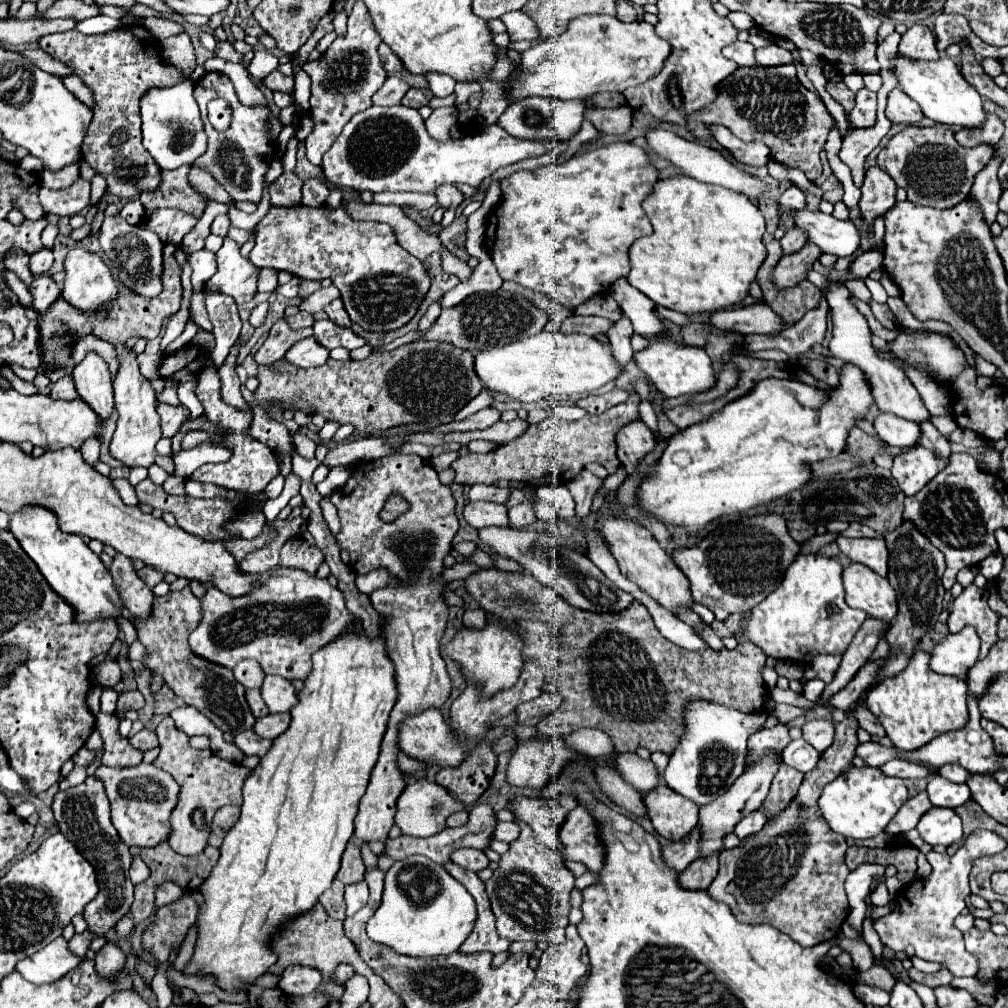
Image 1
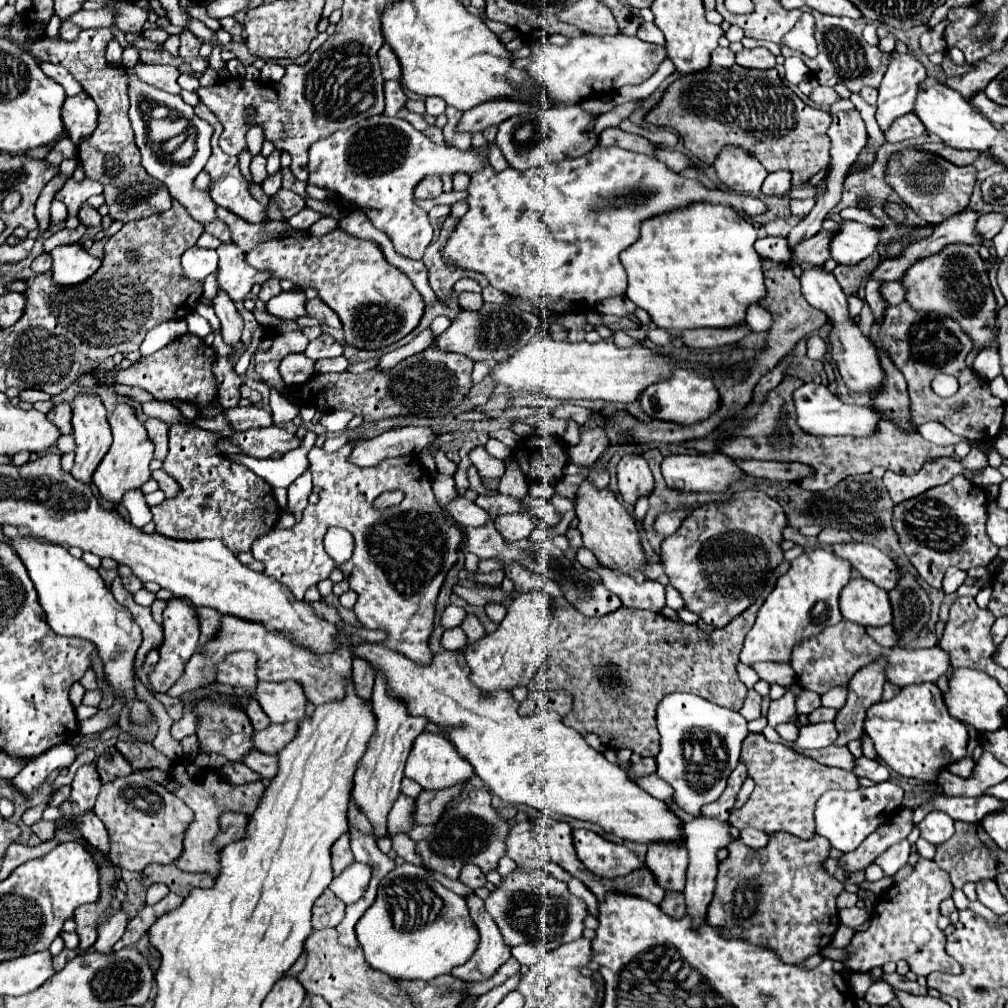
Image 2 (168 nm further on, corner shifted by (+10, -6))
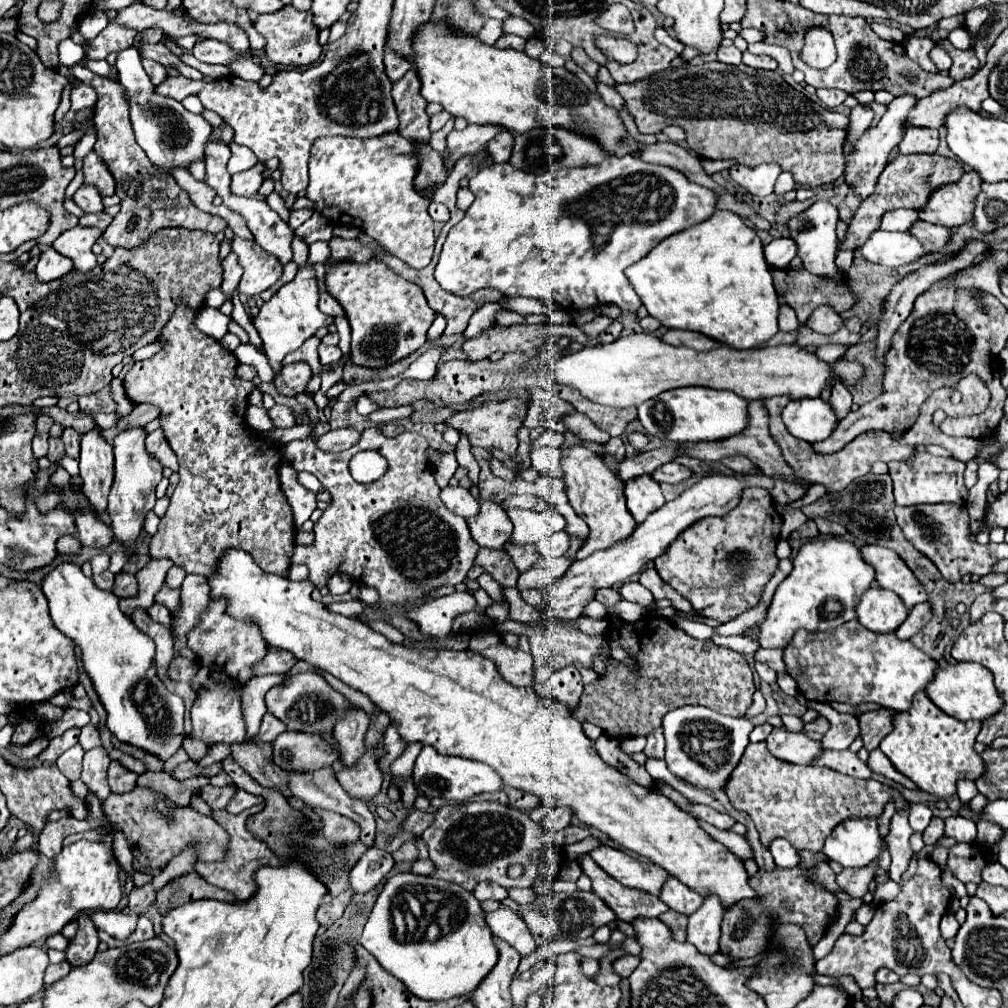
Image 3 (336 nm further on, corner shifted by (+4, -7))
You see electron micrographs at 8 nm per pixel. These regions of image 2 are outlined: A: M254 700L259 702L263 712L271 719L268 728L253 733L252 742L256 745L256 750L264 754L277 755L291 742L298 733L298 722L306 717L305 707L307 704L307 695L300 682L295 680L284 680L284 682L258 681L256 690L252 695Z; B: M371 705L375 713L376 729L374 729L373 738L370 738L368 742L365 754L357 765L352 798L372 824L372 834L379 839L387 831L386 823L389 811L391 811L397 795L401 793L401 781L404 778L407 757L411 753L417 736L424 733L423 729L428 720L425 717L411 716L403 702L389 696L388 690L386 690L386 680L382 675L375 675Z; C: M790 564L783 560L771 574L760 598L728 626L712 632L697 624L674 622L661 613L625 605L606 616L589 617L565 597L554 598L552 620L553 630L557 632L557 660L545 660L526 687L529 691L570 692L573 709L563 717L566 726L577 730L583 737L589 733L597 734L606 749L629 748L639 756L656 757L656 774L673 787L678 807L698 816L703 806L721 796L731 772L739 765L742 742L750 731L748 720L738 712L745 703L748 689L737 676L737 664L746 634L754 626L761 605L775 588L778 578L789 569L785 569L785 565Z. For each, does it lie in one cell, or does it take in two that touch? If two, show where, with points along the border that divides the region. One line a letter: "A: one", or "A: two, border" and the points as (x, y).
A: two, border (272, 723), (283, 723), (292, 720), (297, 723)
B: one
C: two, border (737, 711), (691, 692), (668, 693), (655, 710), (659, 734), (656, 756)

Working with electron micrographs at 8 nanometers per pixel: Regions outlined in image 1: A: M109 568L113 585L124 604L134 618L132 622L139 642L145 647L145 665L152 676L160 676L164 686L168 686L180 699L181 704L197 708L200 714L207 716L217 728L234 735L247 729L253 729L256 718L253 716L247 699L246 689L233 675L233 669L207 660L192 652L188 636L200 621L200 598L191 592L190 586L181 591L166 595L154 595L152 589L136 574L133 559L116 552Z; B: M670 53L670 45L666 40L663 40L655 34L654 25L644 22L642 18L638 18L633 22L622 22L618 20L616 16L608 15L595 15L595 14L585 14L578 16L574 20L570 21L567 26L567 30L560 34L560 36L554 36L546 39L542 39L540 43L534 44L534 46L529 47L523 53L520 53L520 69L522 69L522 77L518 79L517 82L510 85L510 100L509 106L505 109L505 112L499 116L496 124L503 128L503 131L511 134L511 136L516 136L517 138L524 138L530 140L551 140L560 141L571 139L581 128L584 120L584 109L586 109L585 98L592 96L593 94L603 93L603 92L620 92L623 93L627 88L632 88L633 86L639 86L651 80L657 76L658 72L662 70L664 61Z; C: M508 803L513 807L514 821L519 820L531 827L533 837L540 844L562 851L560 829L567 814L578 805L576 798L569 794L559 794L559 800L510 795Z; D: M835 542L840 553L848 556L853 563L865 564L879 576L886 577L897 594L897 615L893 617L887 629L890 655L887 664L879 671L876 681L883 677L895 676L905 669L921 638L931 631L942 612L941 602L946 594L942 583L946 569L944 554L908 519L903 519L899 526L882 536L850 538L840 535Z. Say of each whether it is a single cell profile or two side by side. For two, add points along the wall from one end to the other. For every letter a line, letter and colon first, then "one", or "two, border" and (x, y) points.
A: two, border (154, 595), (149, 613), (145, 616), (134, 617)
B: two, border (512, 100), (526, 95), (583, 100)
C: one
D: two, border (882, 536), (888, 552), (886, 577)

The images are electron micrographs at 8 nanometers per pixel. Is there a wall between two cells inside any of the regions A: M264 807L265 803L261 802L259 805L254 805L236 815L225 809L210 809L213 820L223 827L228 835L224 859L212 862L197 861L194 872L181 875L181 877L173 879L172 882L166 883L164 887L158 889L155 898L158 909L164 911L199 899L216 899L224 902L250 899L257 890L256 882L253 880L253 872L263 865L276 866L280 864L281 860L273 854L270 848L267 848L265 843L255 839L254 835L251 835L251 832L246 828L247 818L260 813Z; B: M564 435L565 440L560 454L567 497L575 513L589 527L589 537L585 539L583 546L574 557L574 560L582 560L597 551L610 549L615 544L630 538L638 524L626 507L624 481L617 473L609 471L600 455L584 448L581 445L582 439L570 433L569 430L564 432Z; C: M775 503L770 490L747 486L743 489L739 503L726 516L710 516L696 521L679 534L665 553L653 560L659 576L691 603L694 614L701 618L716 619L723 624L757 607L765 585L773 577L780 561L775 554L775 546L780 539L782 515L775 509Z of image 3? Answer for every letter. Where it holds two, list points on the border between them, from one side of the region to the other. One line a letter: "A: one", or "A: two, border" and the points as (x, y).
A: two, border (194, 872), (198, 872), (212, 884), (228, 890), (236, 899)
B: one
C: one

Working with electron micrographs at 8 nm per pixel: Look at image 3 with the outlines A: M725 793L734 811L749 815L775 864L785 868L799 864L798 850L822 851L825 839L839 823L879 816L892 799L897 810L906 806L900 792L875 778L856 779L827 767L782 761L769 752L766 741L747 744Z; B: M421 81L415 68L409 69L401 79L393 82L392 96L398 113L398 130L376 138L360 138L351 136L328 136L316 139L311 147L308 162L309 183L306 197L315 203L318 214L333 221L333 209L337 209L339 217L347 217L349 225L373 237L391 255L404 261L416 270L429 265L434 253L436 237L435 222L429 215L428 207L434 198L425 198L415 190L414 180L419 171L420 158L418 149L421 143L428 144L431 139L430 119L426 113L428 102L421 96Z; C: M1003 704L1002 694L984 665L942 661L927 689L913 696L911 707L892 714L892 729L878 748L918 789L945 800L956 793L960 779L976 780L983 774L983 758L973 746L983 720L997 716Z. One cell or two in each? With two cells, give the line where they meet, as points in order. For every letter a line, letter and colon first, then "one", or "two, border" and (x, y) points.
A: two, border (768, 846), (775, 837), (781, 837), (785, 838), (797, 850)
B: two, border (398, 129), (407, 138), (420, 143)
C: two, border (924, 689), (927, 697), (940, 710), (958, 720), (976, 719), (981, 722)

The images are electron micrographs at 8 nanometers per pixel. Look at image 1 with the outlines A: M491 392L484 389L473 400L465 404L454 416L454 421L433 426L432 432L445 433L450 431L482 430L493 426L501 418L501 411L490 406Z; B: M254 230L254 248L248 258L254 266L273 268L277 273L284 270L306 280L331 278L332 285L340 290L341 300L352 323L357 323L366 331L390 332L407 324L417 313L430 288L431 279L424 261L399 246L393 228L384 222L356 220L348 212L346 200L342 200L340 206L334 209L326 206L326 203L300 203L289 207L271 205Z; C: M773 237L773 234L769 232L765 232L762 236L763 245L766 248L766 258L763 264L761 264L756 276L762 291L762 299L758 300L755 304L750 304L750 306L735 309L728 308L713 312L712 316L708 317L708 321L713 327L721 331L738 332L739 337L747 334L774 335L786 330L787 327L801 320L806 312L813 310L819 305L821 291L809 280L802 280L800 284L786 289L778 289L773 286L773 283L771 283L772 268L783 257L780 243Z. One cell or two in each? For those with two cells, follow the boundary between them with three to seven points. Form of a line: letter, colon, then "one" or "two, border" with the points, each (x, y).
A: two, border (489, 406), (471, 414), (454, 421)
B: one
C: two, border (761, 301), (779, 315), (788, 326)

